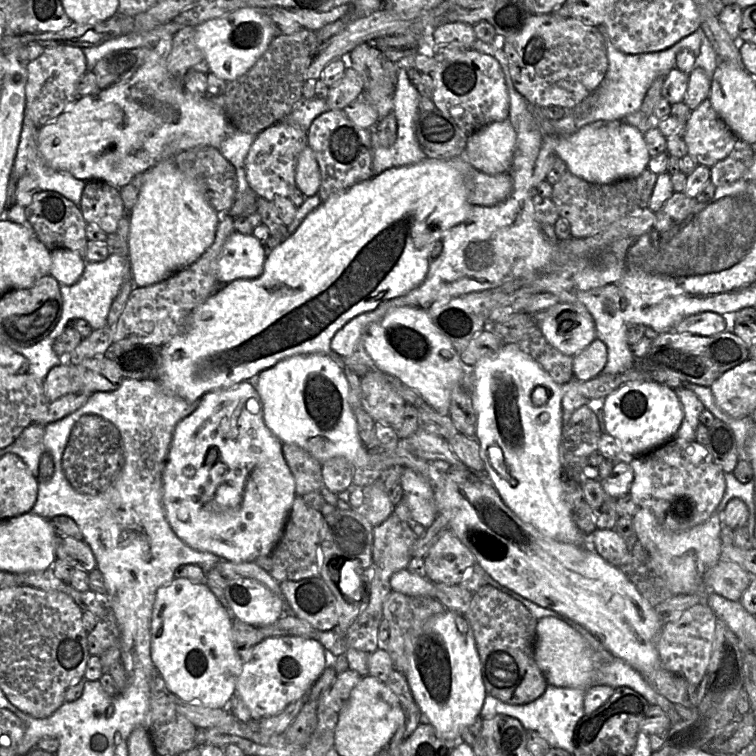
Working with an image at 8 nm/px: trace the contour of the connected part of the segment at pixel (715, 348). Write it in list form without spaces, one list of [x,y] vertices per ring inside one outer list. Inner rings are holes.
[[[667,331],[658,334],[652,342],[647,353],[639,358],[634,357],[632,365],[627,368],[624,372],[618,374],[605,374],[599,375],[594,379],[589,379],[588,381],[582,381],[578,379],[572,379],[570,383],[563,386],[564,393],[566,391],[577,391],[587,399],[605,398],[615,390],[617,390],[622,385],[638,380],[650,380],[650,374],[657,370],[666,370],[672,372],[681,380],[688,381],[694,385],[701,385],[705,387],[711,387],[713,382],[721,377],[725,372],[736,367],[737,365],[746,361],[749,358],[749,349],[737,335],[732,332],[721,332],[711,336],[700,336],[693,334],[683,334],[676,331]]]

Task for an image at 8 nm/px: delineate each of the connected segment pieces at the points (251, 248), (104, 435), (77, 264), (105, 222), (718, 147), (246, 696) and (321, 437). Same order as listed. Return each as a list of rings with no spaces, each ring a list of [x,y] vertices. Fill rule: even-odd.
[[[233,232],[226,239],[218,260],[220,287],[237,279],[259,277],[265,260],[265,248],[253,234]]]
[[[84,415],[74,425],[63,452],[64,474],[76,491],[89,495],[100,494],[120,471],[123,450],[121,435],[110,421],[98,415]]]
[[[65,248],[52,250],[51,259],[50,276],[67,286],[80,279],[87,263],[77,252]]]
[[[92,180],[86,183],[79,205],[85,221],[88,224],[96,224],[106,234],[114,233],[120,219],[126,214],[120,189],[101,180]]]
[[[708,98],[691,111],[688,120],[685,122],[682,138],[687,146],[687,154],[698,164],[707,167],[712,167],[725,159],[740,140],[718,115]]]
[[[272,636],[264,638],[252,650],[251,658],[243,663],[237,680],[236,695],[245,703],[253,719],[260,720],[282,712],[291,703],[303,699],[326,667],[323,645],[314,638]]]
[[[323,353],[301,354],[283,359],[253,380],[267,427],[282,442],[295,444],[320,464],[335,457],[346,459],[354,468],[367,467],[368,448],[363,444],[349,403],[349,383],[343,368]]]

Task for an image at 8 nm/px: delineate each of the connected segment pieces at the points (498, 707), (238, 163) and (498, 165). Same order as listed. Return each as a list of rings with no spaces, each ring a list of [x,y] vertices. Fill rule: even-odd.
[[[547,684],[545,692],[536,700],[520,705],[506,704],[491,695],[486,695],[480,712],[481,718],[505,714],[518,719],[526,731],[536,731],[551,747],[562,748],[574,753],[574,731],[579,720],[585,715],[584,696],[586,688],[557,687]]]
[[[231,125],[231,133],[227,135],[219,148],[222,156],[235,168],[237,193],[243,193],[249,188],[245,172],[245,158],[255,137],[256,135],[241,132]]]
[[[508,120],[495,121],[469,134],[463,155],[477,171],[507,173],[516,150],[516,132]]]

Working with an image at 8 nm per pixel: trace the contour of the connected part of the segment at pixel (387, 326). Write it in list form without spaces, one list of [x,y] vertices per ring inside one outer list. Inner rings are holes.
[[[402,306],[389,311],[379,322],[373,323],[365,332],[362,346],[383,373],[391,375],[420,394],[439,414],[448,415],[453,388],[460,382],[466,366],[450,340],[434,325],[427,310],[415,306]]]

